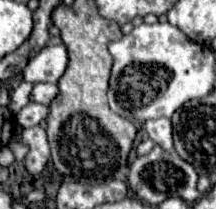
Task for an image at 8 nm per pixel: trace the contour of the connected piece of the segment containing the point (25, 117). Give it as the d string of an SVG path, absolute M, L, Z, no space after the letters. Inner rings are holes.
M27 103L19 113L17 113L17 123L23 125L25 129L27 127L35 127L37 123L43 121L43 117L47 117L49 109L41 103Z

